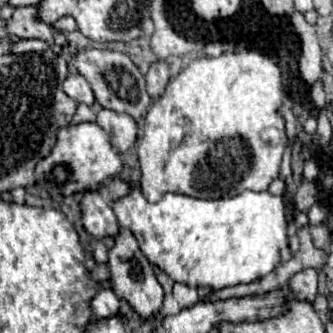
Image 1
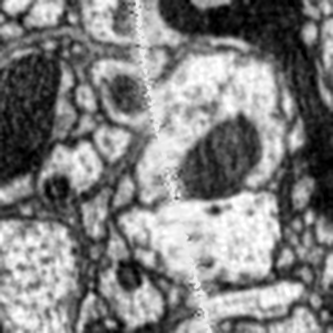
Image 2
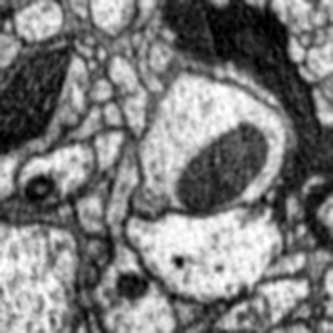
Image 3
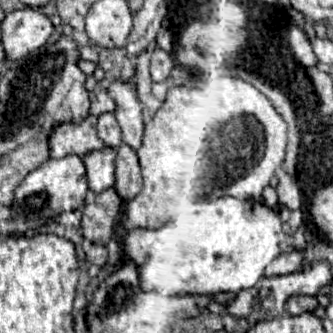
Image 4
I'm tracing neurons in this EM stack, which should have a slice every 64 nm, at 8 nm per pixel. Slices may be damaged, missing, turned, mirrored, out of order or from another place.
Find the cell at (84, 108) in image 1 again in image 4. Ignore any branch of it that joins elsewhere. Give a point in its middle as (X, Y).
(80, 139)

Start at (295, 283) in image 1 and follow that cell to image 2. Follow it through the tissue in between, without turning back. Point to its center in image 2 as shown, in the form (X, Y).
(306, 273)

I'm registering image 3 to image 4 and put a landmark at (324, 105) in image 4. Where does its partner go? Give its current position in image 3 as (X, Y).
(321, 115)

